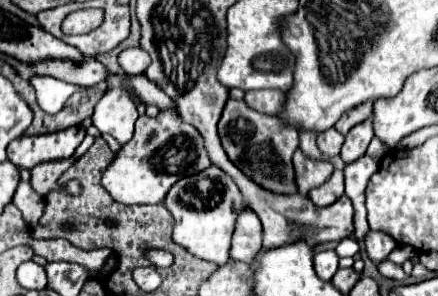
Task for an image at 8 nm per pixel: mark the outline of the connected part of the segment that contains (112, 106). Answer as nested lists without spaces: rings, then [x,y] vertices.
[[[110,89],[98,101],[92,123],[100,133],[110,133],[120,145],[128,143],[134,135],[134,123],[138,119],[136,103],[128,89]]]

